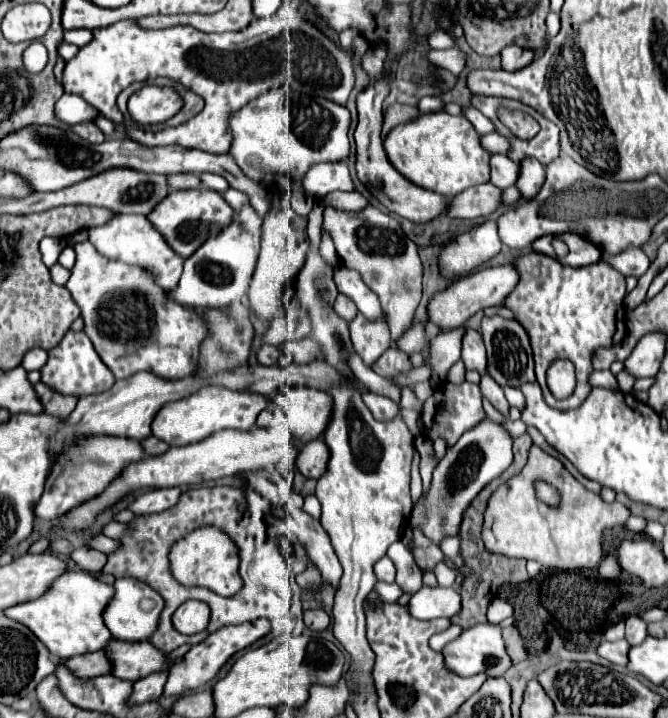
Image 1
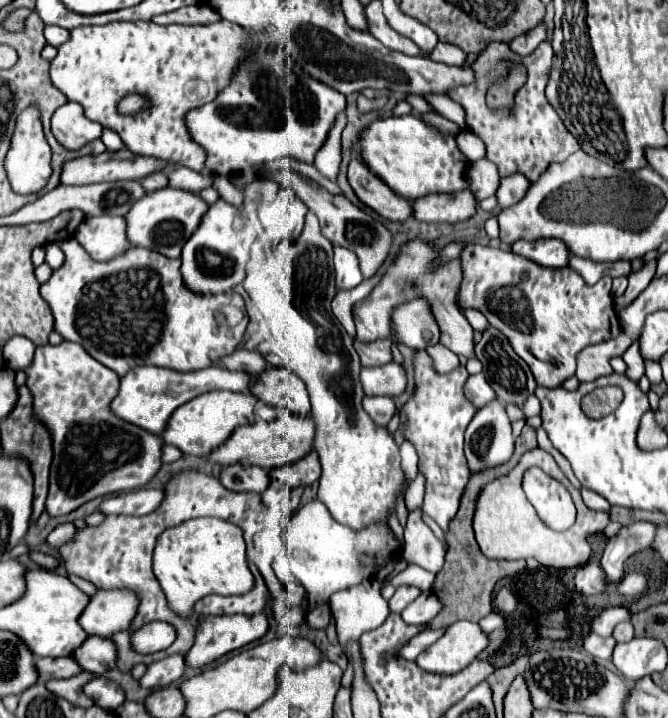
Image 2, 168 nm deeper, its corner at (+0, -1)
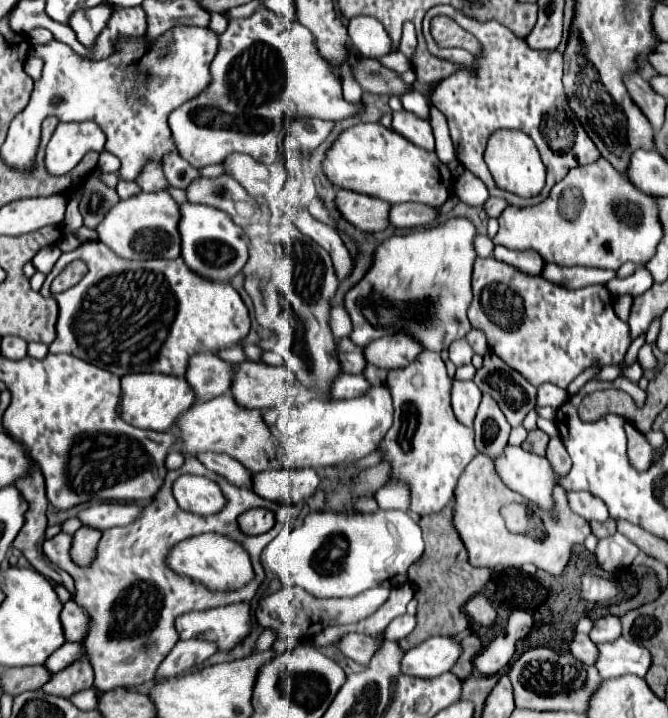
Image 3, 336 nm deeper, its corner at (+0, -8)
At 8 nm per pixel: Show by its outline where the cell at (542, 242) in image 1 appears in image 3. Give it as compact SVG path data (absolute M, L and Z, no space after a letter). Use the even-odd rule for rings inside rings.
M494 247L494 259L504 261L508 265L514 265L516 269L522 269L522 273L536 273L540 275L542 267L544 267L544 259L538 257L538 253L532 251L514 251L508 247Z

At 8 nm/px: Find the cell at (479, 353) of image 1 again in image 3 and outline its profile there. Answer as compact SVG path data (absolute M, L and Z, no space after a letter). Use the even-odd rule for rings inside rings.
M452 217L444 225L436 225L424 231L412 231L408 235L392 235L386 241L382 241L372 253L372 265L366 271L366 275L344 295L344 307L352 319L352 333L348 335L350 341L354 345L366 347L370 341L408 329L408 335L420 341L424 349L440 353L452 341L462 339L472 329L466 311L472 303L470 279L472 279L474 259L478 257L474 249L474 237L476 237L476 227L468 217ZM404 301L420 303L422 317L402 311L400 305Z

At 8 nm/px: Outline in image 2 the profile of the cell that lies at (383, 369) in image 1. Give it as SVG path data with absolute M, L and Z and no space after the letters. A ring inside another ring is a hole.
M358 340L356 342L356 352L360 354L362 366L384 366L388 362L392 362L392 342L390 340L380 340L380 342L372 342L372 344L362 344Z

